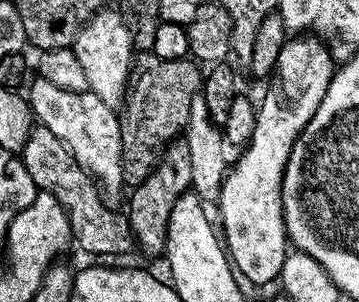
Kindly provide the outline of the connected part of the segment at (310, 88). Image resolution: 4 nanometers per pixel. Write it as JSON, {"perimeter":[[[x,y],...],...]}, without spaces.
{"perimeter":[[[296,35],[287,41],[282,55],[278,55],[272,86],[256,110],[254,135],[224,178],[218,202],[219,228],[235,272],[245,282],[268,285],[280,276],[284,258],[290,252],[282,211],[284,168],[298,135],[314,119],[314,111],[318,111],[318,103],[322,103],[330,87],[333,72],[334,62],[325,42],[312,35]]]}

